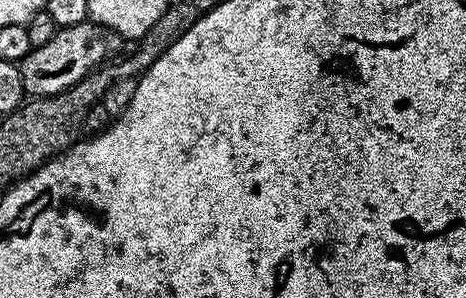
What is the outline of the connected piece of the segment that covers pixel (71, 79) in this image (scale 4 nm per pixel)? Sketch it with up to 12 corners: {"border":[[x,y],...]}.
{"border":[[56,30],[19,60],[28,96],[77,85],[118,56],[116,31]]}

